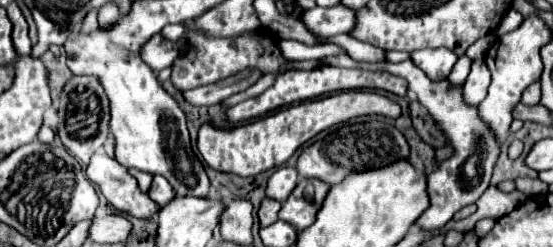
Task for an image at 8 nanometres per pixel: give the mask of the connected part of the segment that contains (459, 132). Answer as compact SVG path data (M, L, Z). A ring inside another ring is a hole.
M342 53L337 56L324 57L320 59L320 62L322 65L335 67L389 70L391 74L405 78L409 82L409 88L417 94L419 102L429 110L435 124L447 136L447 142L453 148L453 154L451 154L451 158L441 162L435 172L431 172L427 176L429 208L417 220L417 226L421 230L433 230L433 228L445 226L457 210L461 210L467 204L475 204L479 200L479 196L489 188L495 164L497 164L499 154L501 154L501 146L497 142L497 136L489 128L489 124L479 118L479 106L471 106L463 100L463 86L453 86L449 80L431 80L411 60L399 63L359 64L351 59L347 53Z

